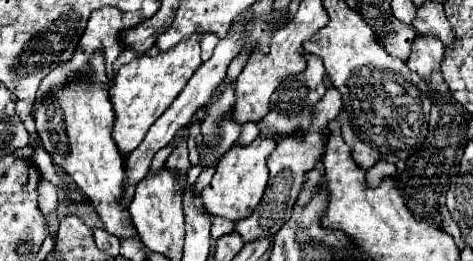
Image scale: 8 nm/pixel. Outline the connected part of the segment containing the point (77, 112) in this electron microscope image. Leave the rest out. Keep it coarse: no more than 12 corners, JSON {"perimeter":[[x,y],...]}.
{"perimeter":[[101,85],[37,109],[45,151],[105,231],[139,239],[121,203],[123,157]]}

